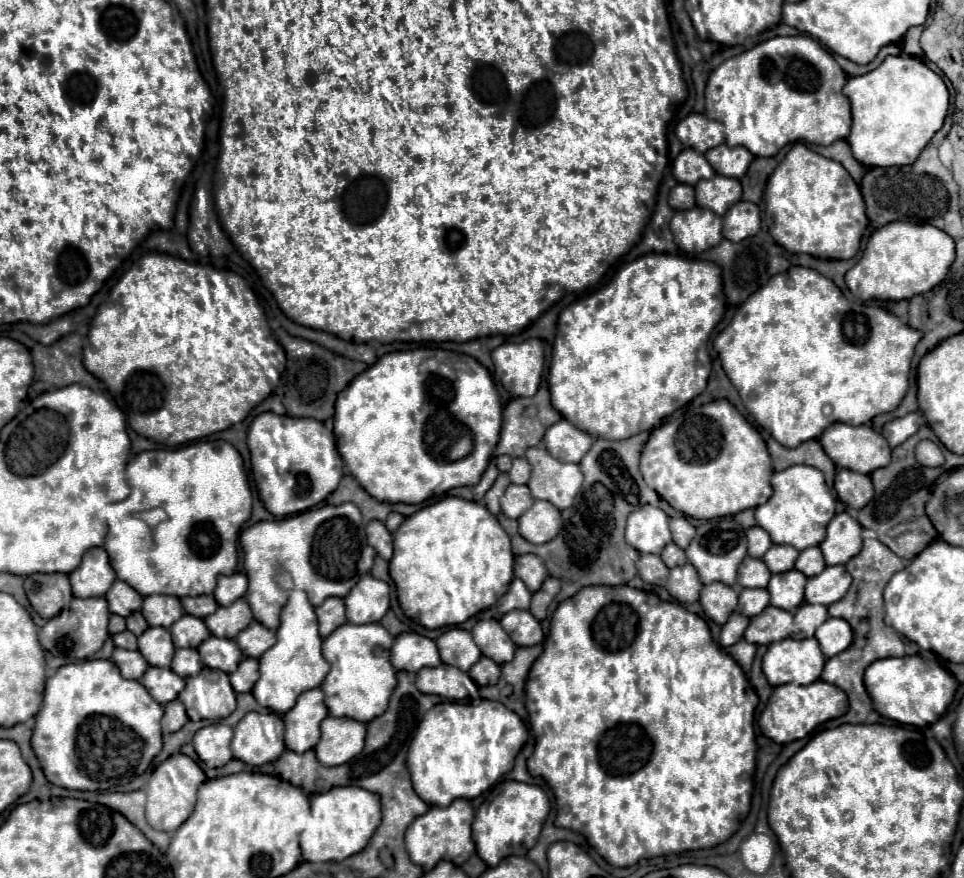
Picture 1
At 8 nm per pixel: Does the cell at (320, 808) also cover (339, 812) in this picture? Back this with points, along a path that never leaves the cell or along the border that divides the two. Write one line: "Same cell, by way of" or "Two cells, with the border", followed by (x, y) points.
Same cell, by way of (330, 812)

